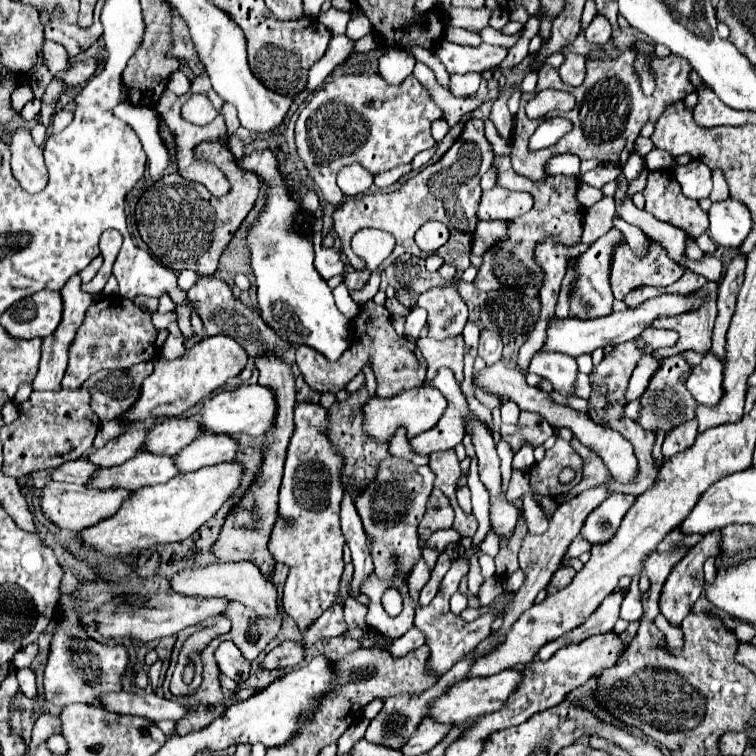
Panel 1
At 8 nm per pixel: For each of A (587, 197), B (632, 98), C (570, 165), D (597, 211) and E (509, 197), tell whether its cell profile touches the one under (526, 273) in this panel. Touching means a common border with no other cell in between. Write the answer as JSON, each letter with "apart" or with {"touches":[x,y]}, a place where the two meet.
{"A":{"touches":[577,198]},"B":{"touches":[524,175]},"C":{"touches":[561,174]},"D":{"touches":[582,225]},"E":{"touches":[522,190]}}

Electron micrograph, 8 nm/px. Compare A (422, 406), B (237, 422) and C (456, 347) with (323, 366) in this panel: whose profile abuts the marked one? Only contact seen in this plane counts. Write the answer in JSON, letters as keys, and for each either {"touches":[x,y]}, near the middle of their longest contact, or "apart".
{"A":{"touches":[399,391]},"B":"apart","C":{"touches":[425,359]}}

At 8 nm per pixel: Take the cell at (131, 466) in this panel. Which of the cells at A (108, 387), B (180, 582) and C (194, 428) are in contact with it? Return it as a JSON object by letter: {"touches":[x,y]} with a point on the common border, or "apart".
{"A":"apart","B":"apart","C":{"touches":[159,453]}}

